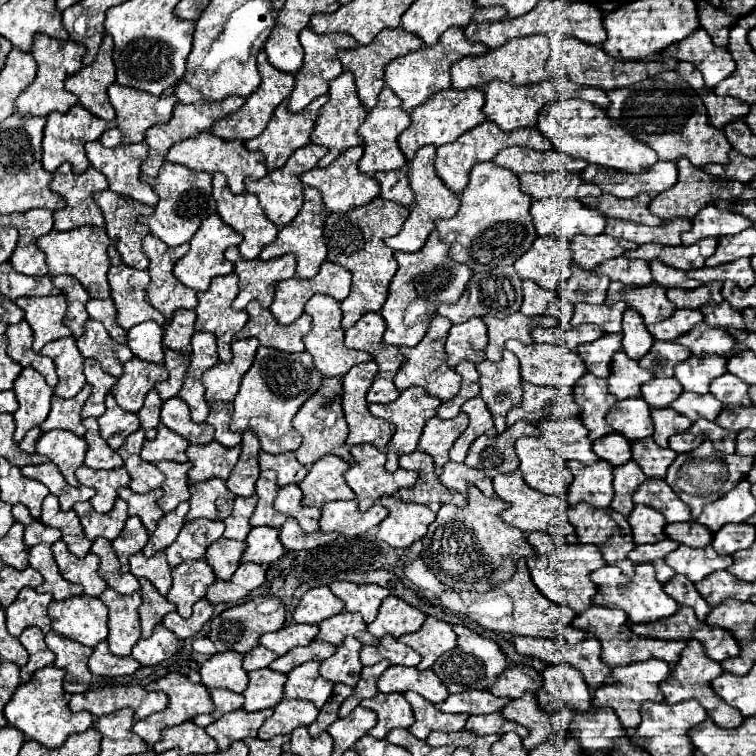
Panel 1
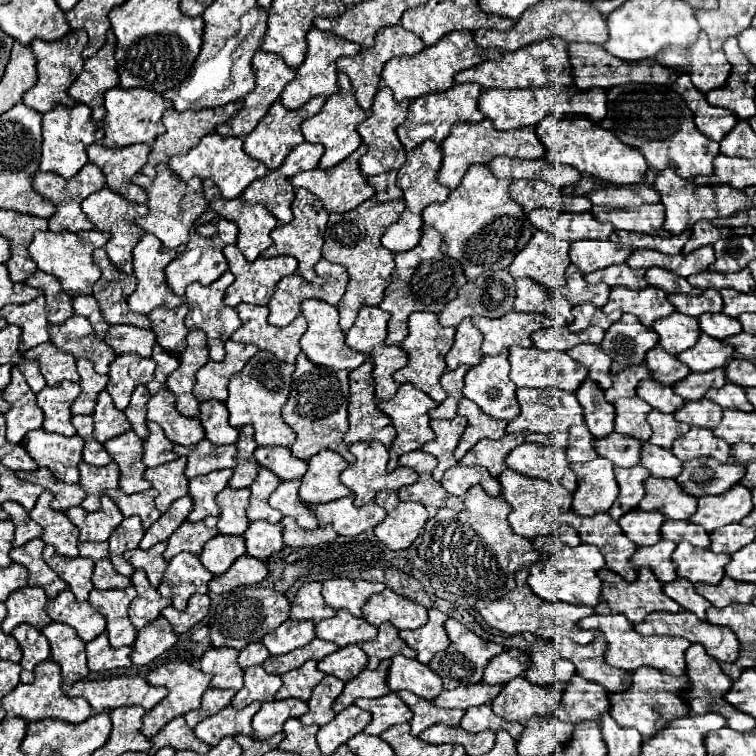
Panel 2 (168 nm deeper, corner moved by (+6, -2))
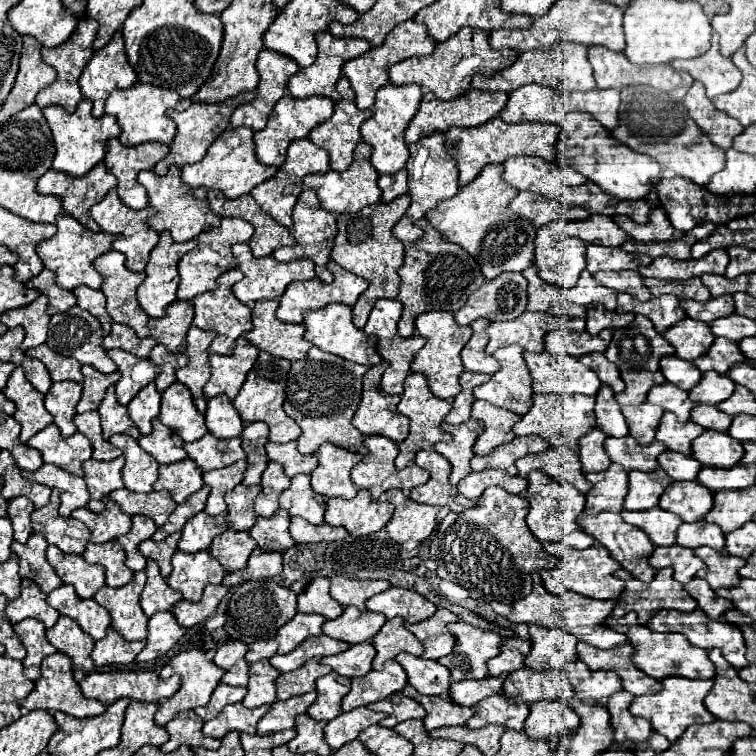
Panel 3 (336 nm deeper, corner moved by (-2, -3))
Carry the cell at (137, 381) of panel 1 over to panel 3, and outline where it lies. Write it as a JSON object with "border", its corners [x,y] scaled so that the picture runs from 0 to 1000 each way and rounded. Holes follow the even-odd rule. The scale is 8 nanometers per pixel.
{"border":[[[161,462],[143,464],[143,472],[156,483],[156,491],[161,493],[159,504],[153,507],[153,522],[161,536],[169,536],[172,528],[196,507],[201,507],[209,496],[209,485],[198,475],[180,472]]]}

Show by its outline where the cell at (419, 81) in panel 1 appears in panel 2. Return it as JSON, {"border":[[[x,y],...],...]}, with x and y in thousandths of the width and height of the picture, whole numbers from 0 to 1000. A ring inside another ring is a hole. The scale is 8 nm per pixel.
{"border":[[[619,40],[598,42],[598,45],[590,45],[571,63],[561,63],[558,69],[553,69],[550,74],[526,74],[526,77],[519,77],[516,82],[511,82],[511,87],[505,93],[505,106],[521,122],[524,132],[548,132],[561,124],[587,122],[593,116],[598,116],[603,95],[624,90],[643,79],[659,79],[661,74],[664,74],[661,63],[630,61],[624,42],[619,42]]]}

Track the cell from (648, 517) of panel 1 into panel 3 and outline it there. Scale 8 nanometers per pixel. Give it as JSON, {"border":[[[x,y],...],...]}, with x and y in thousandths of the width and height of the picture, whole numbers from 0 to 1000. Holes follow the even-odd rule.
{"border":[[[862,671],[854,676],[823,676],[820,681],[828,692],[849,700],[865,721],[884,724],[894,718],[894,700],[902,692],[899,681],[884,679],[876,671]]]}

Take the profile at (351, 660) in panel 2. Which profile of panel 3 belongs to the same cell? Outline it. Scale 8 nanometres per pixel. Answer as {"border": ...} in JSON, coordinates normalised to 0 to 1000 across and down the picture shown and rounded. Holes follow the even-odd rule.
{"border":[[[487,848],[487,851],[476,851],[476,853],[463,853],[458,861],[447,864],[447,866],[429,869],[426,877],[437,880],[444,890],[468,898],[468,896],[484,893],[492,885],[495,869],[497,869],[497,858]]]}

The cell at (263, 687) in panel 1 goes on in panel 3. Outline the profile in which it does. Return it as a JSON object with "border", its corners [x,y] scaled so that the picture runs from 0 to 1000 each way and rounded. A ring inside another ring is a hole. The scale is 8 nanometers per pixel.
{"border":[[[354,872],[339,874],[331,880],[331,901],[328,901],[328,917],[323,922],[323,933],[325,935],[344,935],[352,930],[362,930],[365,927],[365,911],[362,911],[362,901],[370,893],[368,885],[357,882]]]}

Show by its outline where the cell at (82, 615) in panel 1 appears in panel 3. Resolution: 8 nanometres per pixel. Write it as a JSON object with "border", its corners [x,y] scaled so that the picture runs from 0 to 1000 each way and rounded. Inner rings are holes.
{"border":[[[79,774],[63,787],[63,798],[79,811],[95,816],[114,840],[135,845],[146,829],[146,811],[124,792],[106,792],[95,774]]]}

